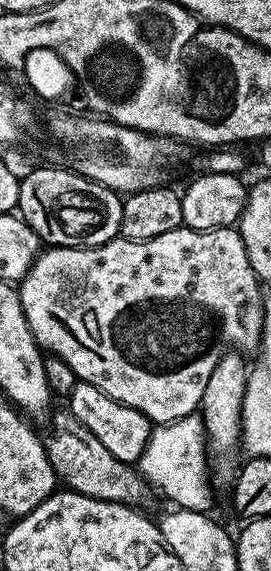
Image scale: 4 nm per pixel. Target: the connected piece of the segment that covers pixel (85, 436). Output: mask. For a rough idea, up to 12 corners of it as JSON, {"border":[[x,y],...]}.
{"border":[[70,415],[46,453],[67,489],[146,506],[151,485]]}

